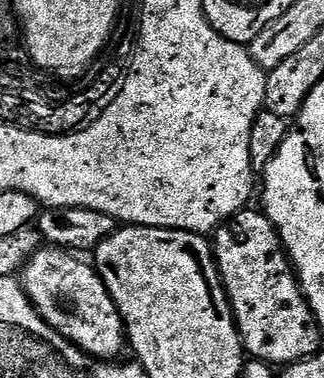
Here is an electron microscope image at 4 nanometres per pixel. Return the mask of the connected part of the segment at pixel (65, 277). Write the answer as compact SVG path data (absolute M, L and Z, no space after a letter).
M44 247L23 266L21 284L27 297L35 304L39 314L55 328L66 340L78 345L84 353L96 359L115 359L118 353L128 348L129 338L123 323L123 317L111 298L111 292L105 287L103 278L94 264L82 261L82 256L68 252L63 248Z

